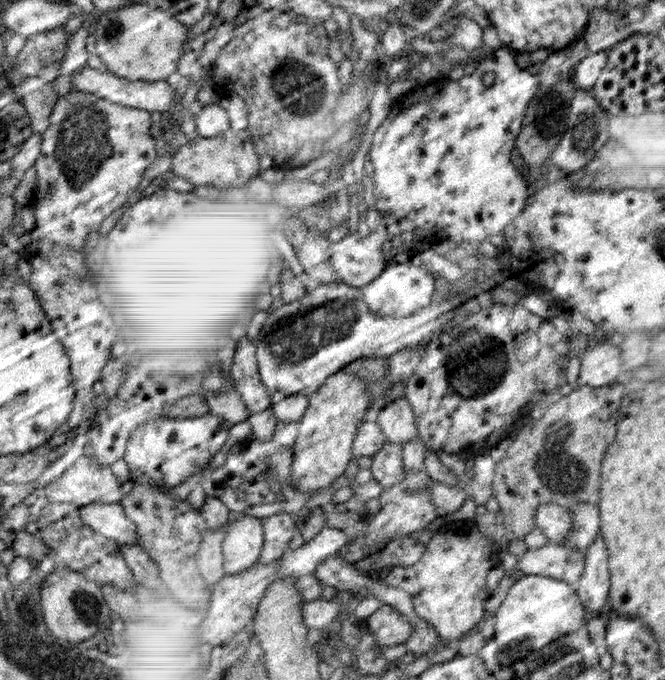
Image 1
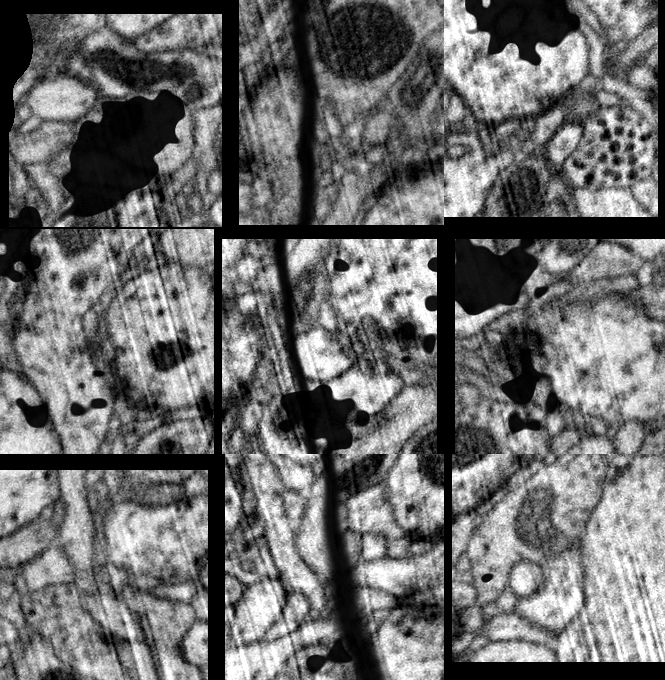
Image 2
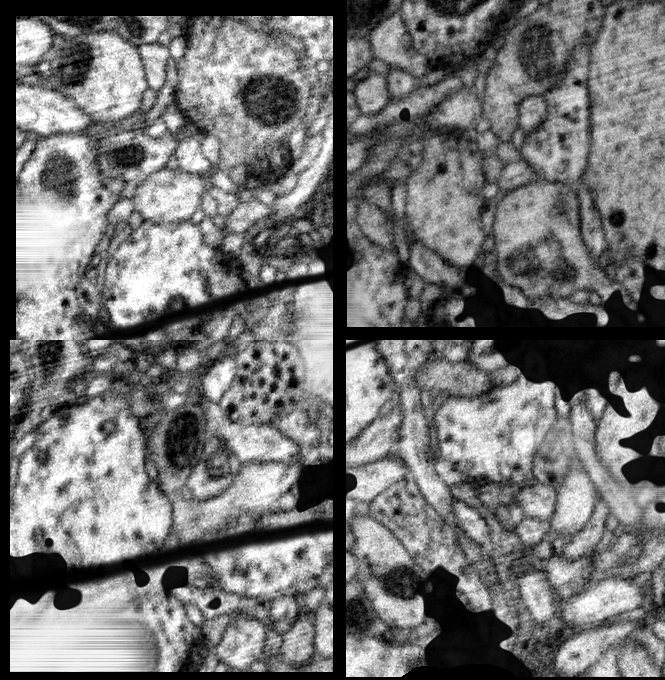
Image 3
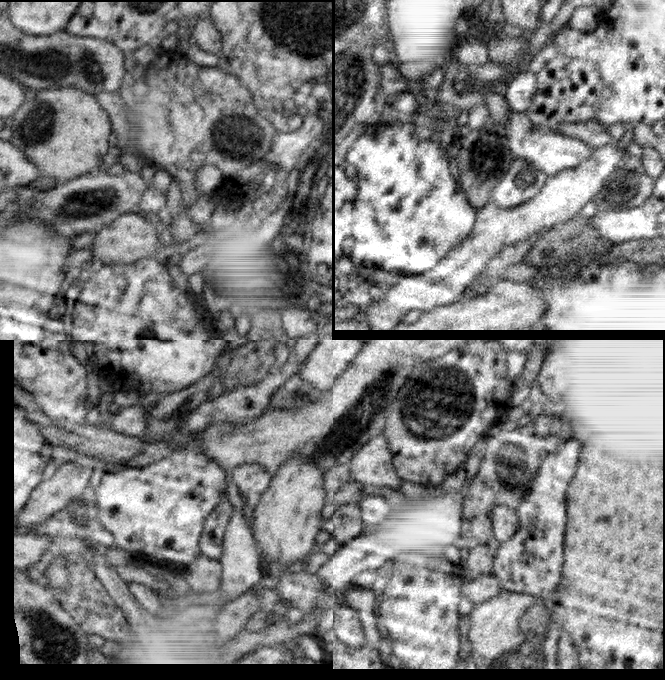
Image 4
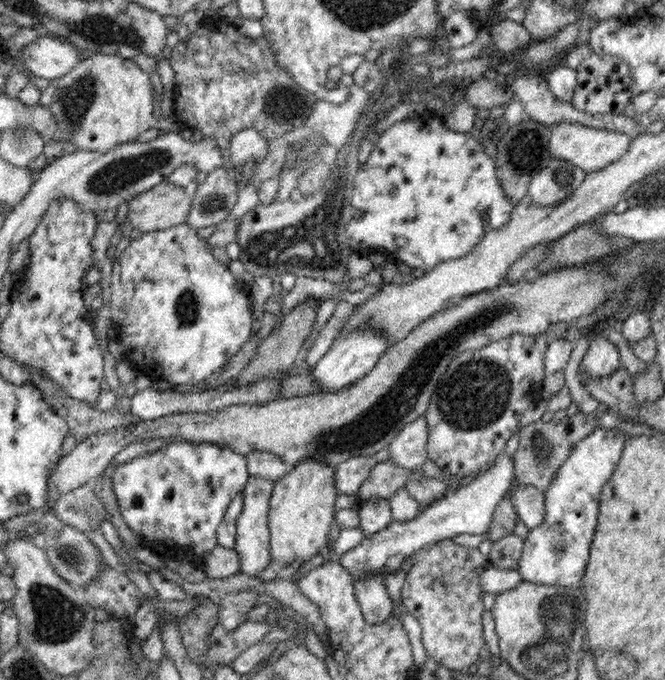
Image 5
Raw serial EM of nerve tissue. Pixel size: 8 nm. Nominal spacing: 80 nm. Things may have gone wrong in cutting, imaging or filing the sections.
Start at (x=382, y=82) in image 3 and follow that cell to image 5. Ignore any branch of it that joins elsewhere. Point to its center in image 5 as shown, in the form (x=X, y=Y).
(x=375, y=514)

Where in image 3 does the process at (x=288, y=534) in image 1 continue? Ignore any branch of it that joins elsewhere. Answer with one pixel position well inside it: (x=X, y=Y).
(x=590, y=537)

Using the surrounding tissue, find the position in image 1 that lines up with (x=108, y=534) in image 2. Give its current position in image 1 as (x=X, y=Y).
(x=123, y=446)

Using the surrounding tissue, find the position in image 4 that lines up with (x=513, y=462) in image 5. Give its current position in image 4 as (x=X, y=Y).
(x=481, y=470)

